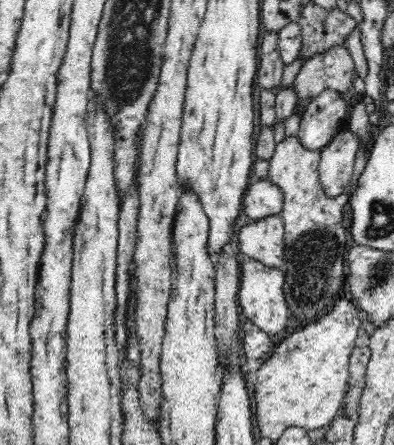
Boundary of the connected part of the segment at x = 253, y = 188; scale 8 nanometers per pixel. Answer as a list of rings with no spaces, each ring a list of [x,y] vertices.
[[[267,178],[258,180],[247,187],[246,196],[241,205],[248,218],[260,220],[266,216],[274,216],[282,212],[284,192],[272,184]]]

